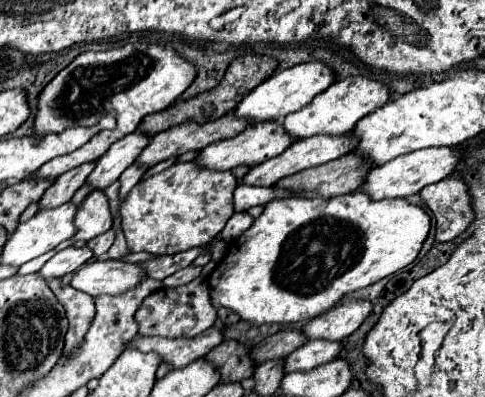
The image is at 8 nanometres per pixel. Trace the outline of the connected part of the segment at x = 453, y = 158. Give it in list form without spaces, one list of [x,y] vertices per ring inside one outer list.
[[[445,147],[445,149],[419,149],[417,153],[407,153],[405,157],[395,157],[389,161],[389,165],[381,165],[381,169],[371,169],[363,191],[373,199],[389,199],[389,197],[409,197],[419,193],[425,185],[437,183],[451,175],[461,161],[463,151],[457,147]]]

